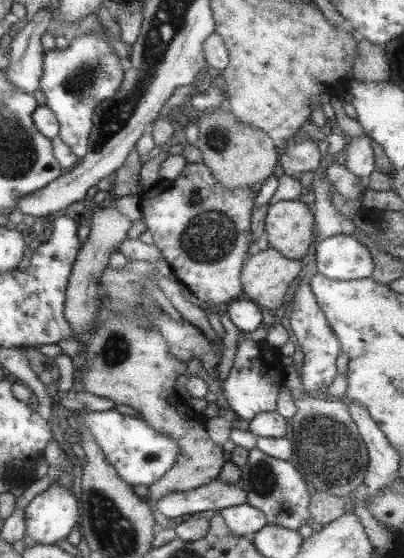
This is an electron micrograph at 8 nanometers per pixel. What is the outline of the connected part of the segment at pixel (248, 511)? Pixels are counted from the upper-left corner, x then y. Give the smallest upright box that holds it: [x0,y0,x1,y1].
[218,502,267,537]

